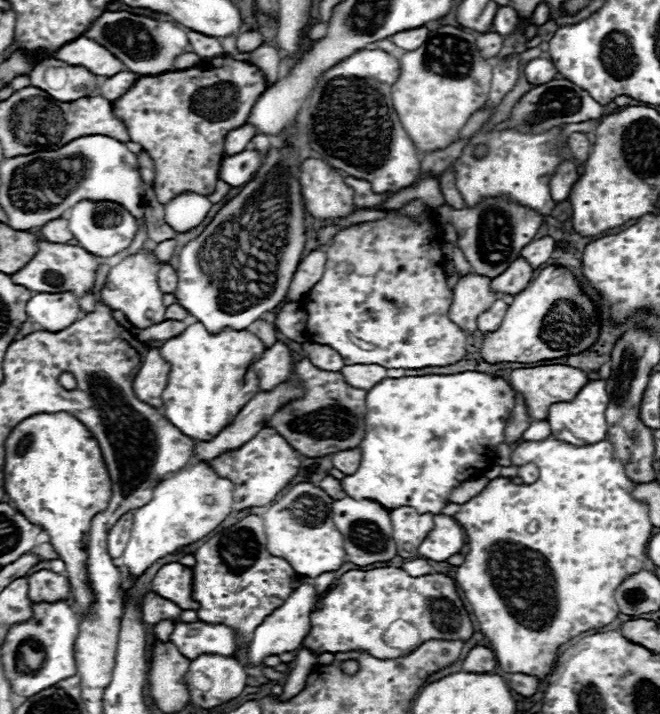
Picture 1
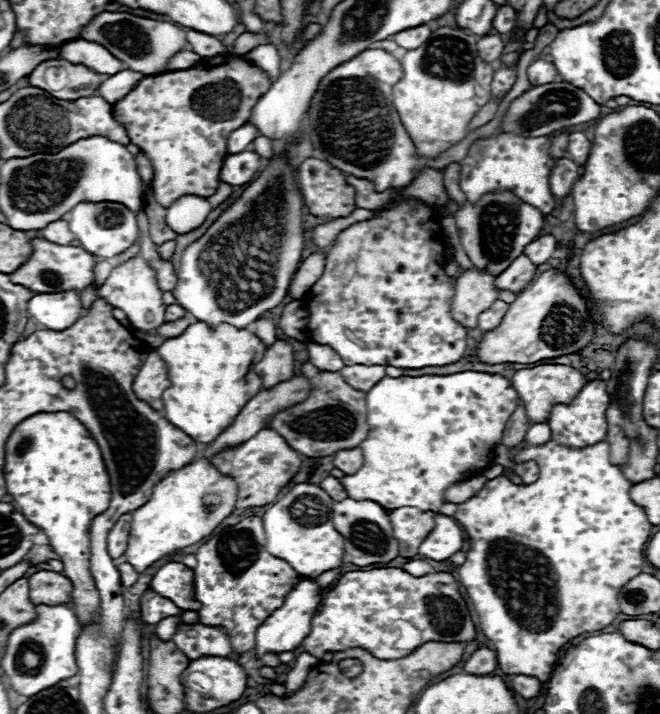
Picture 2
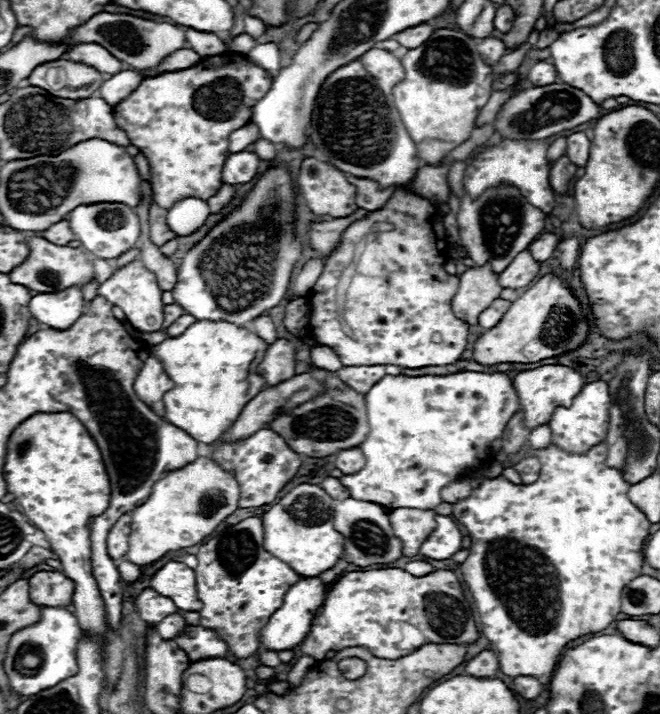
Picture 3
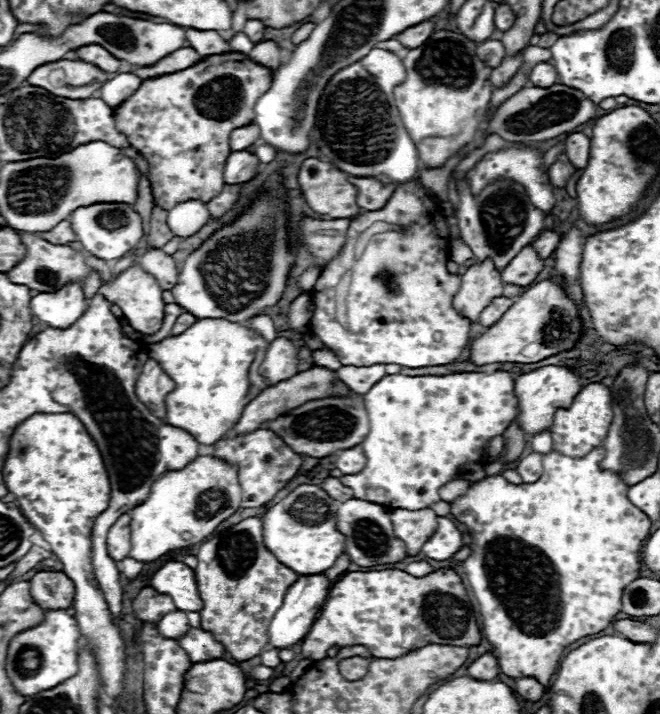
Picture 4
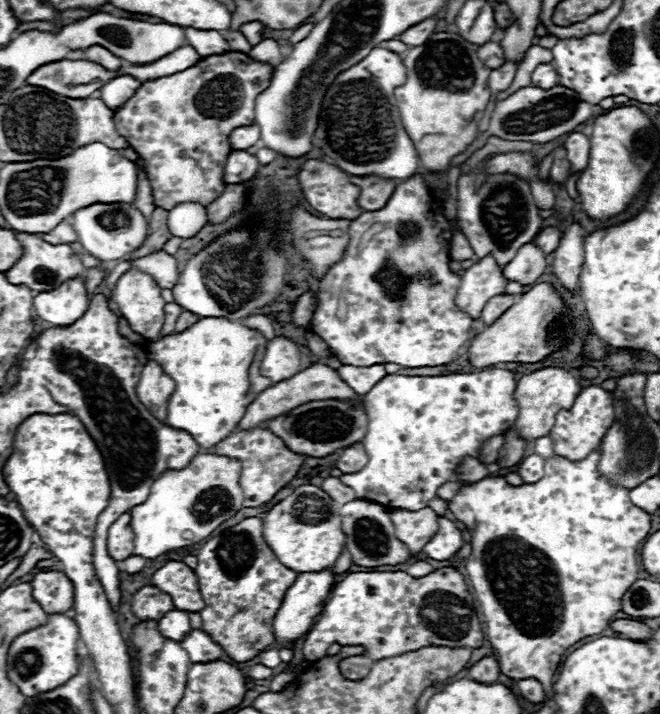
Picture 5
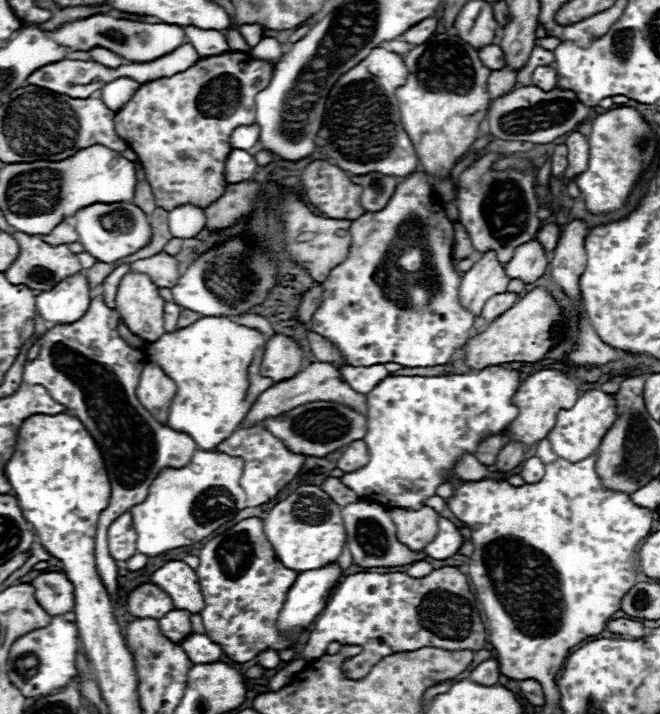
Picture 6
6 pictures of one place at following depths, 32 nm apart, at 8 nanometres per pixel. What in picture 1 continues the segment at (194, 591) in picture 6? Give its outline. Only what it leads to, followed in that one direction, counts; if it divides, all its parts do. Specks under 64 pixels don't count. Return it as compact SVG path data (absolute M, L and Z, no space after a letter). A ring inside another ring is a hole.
M170 562L158 570L152 580L152 592L166 600L172 600L182 610L200 608L200 604L192 598L192 568L180 562Z

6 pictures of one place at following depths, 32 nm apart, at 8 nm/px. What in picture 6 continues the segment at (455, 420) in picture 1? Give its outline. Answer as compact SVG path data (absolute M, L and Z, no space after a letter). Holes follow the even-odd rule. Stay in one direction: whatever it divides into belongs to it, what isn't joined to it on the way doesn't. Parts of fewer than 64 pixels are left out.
M500 366L448 376L386 376L366 394L368 434L364 436L364 444L368 446L370 460L364 468L344 474L340 480L354 490L358 498L374 500L388 508L420 510L428 498L436 496L436 488L446 482L448 472L454 470L464 454L476 454L476 448L484 438L502 434L516 418L518 408L512 404L512 398L518 386L518 372Z

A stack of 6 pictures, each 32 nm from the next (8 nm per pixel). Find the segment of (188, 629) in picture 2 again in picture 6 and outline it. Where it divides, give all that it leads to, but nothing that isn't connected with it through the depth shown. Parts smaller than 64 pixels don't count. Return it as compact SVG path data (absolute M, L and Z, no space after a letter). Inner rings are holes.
M192 632L190 636L186 636L180 646L186 650L188 658L194 662L194 664L208 664L208 662L216 662L220 660L220 656L224 654L222 648L210 640L210 636L206 634L198 634L198 632Z

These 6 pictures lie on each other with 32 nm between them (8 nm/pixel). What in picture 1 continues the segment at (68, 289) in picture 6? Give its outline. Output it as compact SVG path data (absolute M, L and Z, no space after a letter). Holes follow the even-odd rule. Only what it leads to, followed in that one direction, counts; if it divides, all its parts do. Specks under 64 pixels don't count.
M36 294L26 302L26 316L42 330L60 332L80 318L80 306L74 294Z

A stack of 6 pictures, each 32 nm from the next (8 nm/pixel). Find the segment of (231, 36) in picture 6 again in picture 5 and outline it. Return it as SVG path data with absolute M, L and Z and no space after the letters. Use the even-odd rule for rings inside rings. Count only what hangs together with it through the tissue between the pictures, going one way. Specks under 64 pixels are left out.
M232 32L230 50L232 52L244 52L244 54L248 54L252 50L252 44L246 40L246 36L242 32Z

